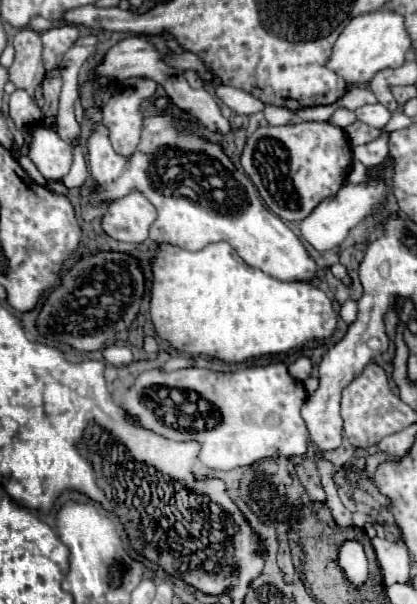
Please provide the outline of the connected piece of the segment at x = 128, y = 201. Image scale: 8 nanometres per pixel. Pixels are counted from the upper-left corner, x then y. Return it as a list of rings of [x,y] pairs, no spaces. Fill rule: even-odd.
[[[131,193],[109,205],[101,219],[101,227],[109,237],[117,241],[143,243],[155,217],[157,213],[153,205],[141,193]]]

